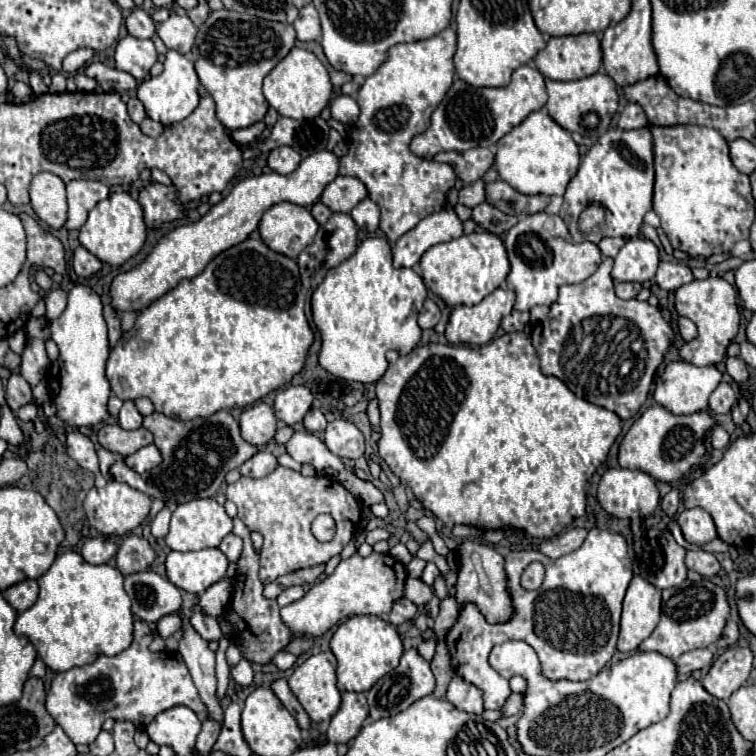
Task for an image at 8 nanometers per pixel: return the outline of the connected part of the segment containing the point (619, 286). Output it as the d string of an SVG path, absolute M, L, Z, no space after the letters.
M615 283L615 293L621 299L635 299L641 289L643 289L641 283Z

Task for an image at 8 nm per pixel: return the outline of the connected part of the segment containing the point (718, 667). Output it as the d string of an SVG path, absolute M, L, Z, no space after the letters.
M729 647L723 655L715 659L709 673L703 677L703 687L723 701L731 697L735 689L745 685L751 671L753 655L747 647Z

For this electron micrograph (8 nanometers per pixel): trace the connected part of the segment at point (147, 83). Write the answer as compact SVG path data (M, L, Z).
M167 51L163 65L165 65L165 69L161 75L149 77L137 87L137 97L145 105L145 111L151 119L155 119L163 125L171 125L171 123L187 119L197 109L199 99L201 99L199 97L201 83L199 83L199 77L195 73L193 61L177 51Z

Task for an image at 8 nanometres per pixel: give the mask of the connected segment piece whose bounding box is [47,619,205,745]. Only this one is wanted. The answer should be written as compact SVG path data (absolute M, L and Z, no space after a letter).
M135 621L133 643L123 653L115 657L99 655L93 663L57 673L53 679L51 689L47 691L47 711L75 745L91 745L107 717L113 717L115 721L127 719L137 727L147 727L155 715L175 705L185 705L197 715L205 713L205 705L187 665L179 661L175 653L151 653L147 649L151 639L147 639L147 631L139 631L139 623L143 621Z

